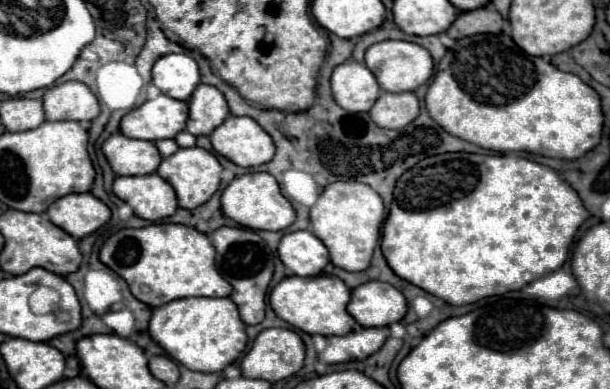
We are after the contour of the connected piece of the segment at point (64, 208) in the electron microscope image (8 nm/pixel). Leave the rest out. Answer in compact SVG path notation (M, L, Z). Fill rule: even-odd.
M74 193L54 201L48 217L74 239L82 239L108 223L110 209L92 193Z

